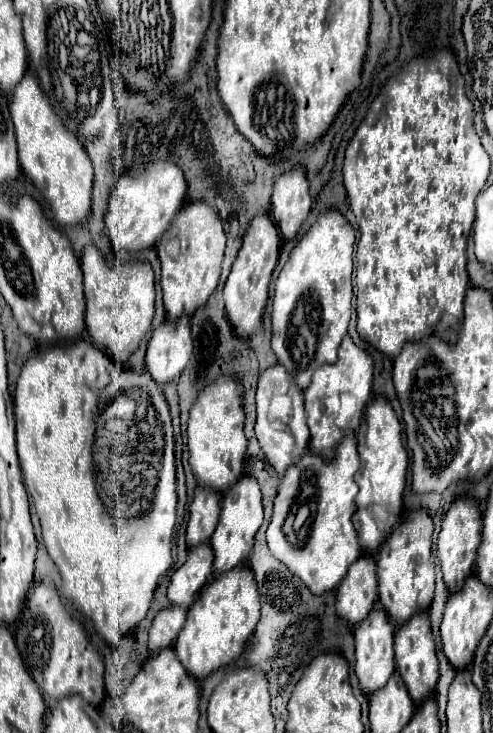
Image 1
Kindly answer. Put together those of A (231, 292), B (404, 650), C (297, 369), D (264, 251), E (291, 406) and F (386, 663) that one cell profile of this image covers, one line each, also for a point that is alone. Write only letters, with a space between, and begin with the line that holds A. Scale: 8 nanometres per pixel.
A D
B
C
E
F

